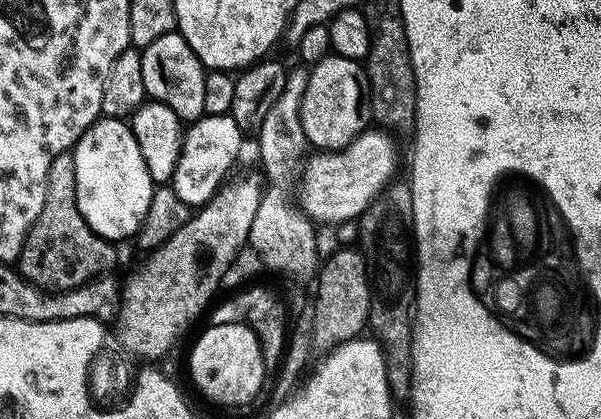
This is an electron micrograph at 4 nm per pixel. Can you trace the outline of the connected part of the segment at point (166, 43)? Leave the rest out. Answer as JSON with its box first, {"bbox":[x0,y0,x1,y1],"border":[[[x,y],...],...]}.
{"bbox":[141,34,208,124],"border":[[[165,34],[160,36],[160,40],[152,40],[141,55],[147,99],[172,108],[172,112],[176,112],[176,116],[186,124],[197,122],[205,115],[204,86],[208,71],[182,34]]]}

